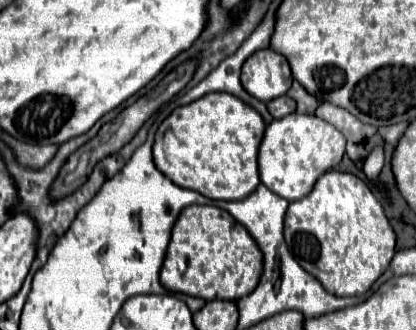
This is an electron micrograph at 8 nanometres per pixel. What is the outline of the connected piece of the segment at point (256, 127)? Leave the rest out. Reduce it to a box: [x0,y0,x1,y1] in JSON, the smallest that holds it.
[153,93,263,201]

